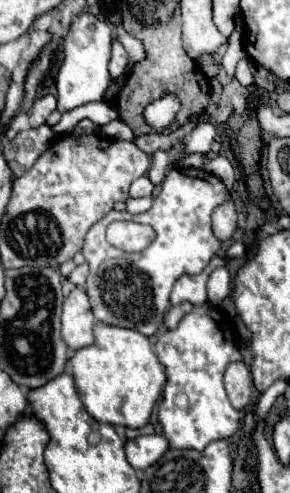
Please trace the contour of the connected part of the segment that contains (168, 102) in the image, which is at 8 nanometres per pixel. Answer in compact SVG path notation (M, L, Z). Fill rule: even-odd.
M163 95L163 99L147 105L145 119L151 127L161 131L173 123L177 111L179 111L179 101L175 99L175 95Z

